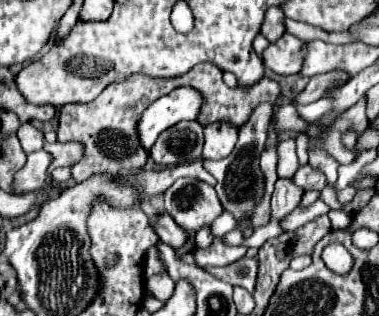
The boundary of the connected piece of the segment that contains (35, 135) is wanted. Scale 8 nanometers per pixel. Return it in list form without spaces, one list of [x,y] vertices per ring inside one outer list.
[[[31,123],[23,125],[23,129],[19,129],[17,137],[19,137],[19,143],[21,143],[21,147],[23,147],[25,153],[33,153],[33,151],[41,149],[43,143],[45,143],[43,133],[39,129],[35,129]]]

